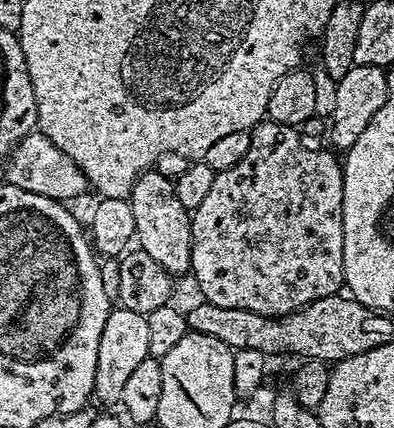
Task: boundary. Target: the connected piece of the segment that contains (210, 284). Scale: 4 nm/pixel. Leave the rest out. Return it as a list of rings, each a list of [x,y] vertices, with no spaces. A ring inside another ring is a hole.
[[[265,120],[251,131],[249,151],[242,160],[234,164],[232,168],[217,173],[214,184],[210,184],[210,192],[206,200],[198,204],[196,210],[191,211],[192,220],[192,269],[191,277],[196,277],[200,285],[203,301],[210,304],[218,304],[222,308],[242,308],[246,312],[258,312],[267,318],[280,318],[283,314],[292,314],[295,310],[301,310],[306,304],[310,304],[319,298],[325,298],[331,294],[341,293],[344,286],[344,229],[342,228],[342,184],[344,183],[344,167],[341,159],[331,149],[311,150],[300,139],[301,131],[291,126],[283,126],[271,120]]]

